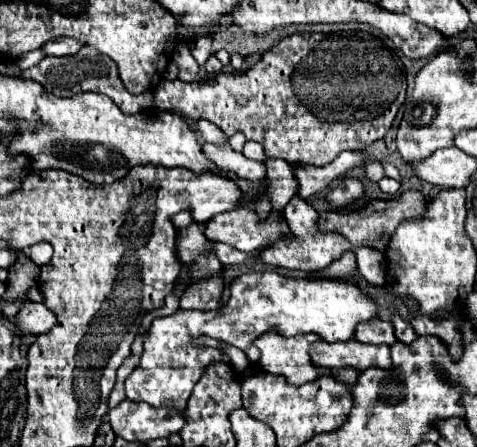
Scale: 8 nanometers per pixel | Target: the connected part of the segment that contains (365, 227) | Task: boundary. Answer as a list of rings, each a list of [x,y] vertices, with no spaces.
[[[402,191],[400,195],[388,199],[388,201],[372,201],[368,207],[362,207],[356,213],[344,213],[344,211],[326,211],[320,215],[320,227],[322,229],[336,229],[342,235],[348,237],[354,245],[366,245],[370,241],[376,241],[382,233],[394,233],[396,225],[406,217],[420,217],[424,213],[426,201],[424,195],[418,191]]]

